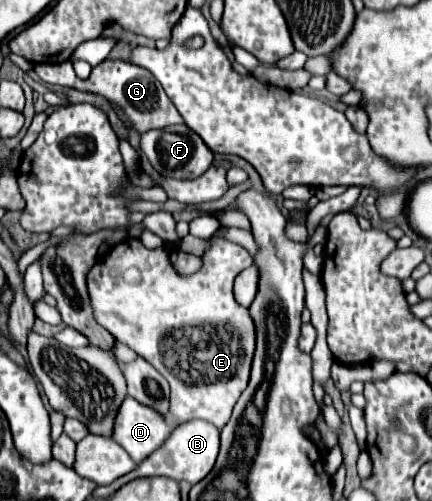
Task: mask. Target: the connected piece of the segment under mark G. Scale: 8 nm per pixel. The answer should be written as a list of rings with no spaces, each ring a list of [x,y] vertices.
[[[66,60],[62,64],[34,64],[34,72],[38,74],[38,78],[42,78],[48,84],[68,86],[68,88],[76,88],[82,92],[94,92],[94,94],[104,96],[106,100],[116,102],[124,110],[124,114],[130,118],[130,122],[136,126],[138,132],[148,132],[152,128],[166,128],[166,126],[184,122],[182,116],[178,114],[176,106],[172,104],[172,100],[162,90],[160,82],[148,70],[144,70],[132,62],[104,60],[102,64],[92,68],[90,78],[86,78],[86,80],[76,76],[70,60]]]

